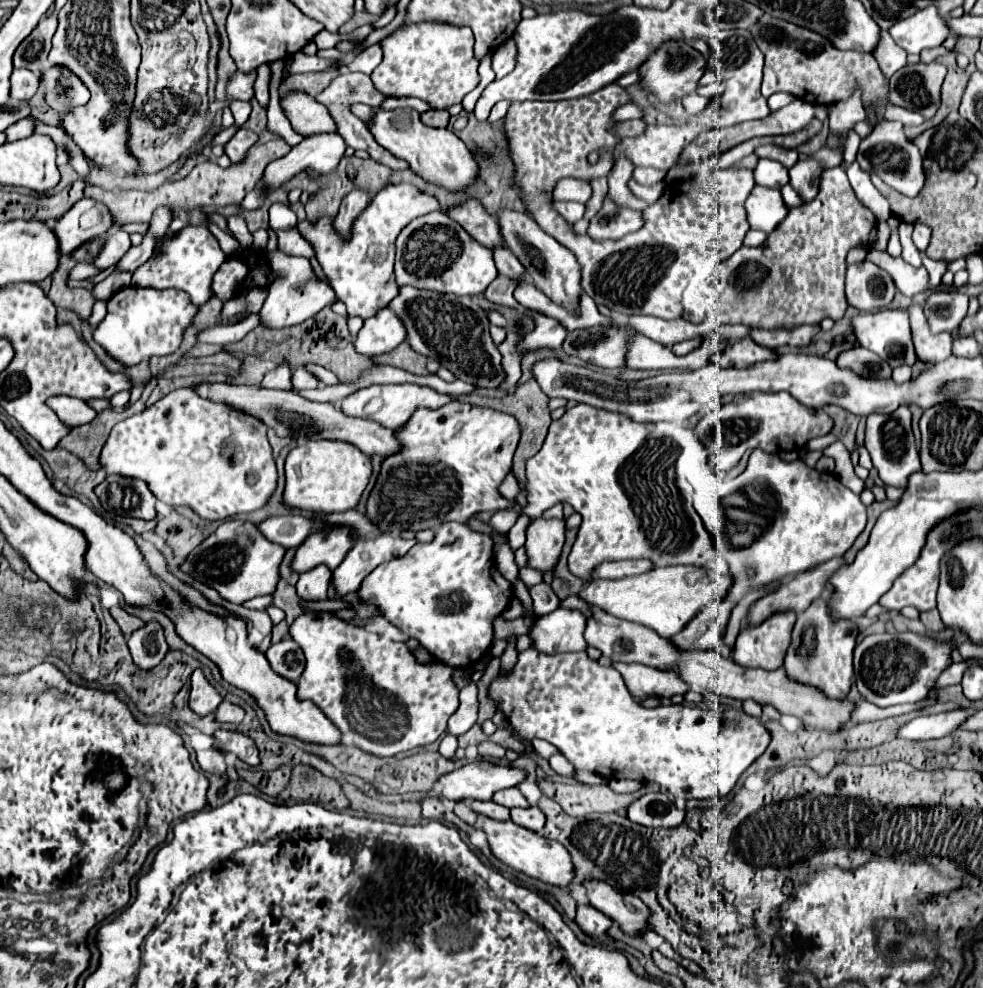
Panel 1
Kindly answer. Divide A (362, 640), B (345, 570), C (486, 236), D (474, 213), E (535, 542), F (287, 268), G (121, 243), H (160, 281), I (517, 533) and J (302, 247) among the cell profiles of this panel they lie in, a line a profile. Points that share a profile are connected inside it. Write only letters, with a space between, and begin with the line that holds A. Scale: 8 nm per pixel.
A
B
C D
E
F
G
H
I
J

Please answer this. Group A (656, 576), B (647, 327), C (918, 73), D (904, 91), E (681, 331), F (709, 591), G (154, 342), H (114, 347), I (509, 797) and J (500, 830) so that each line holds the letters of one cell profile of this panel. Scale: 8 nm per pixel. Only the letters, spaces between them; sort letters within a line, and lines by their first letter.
A F
B E
C D
G H
I
J

